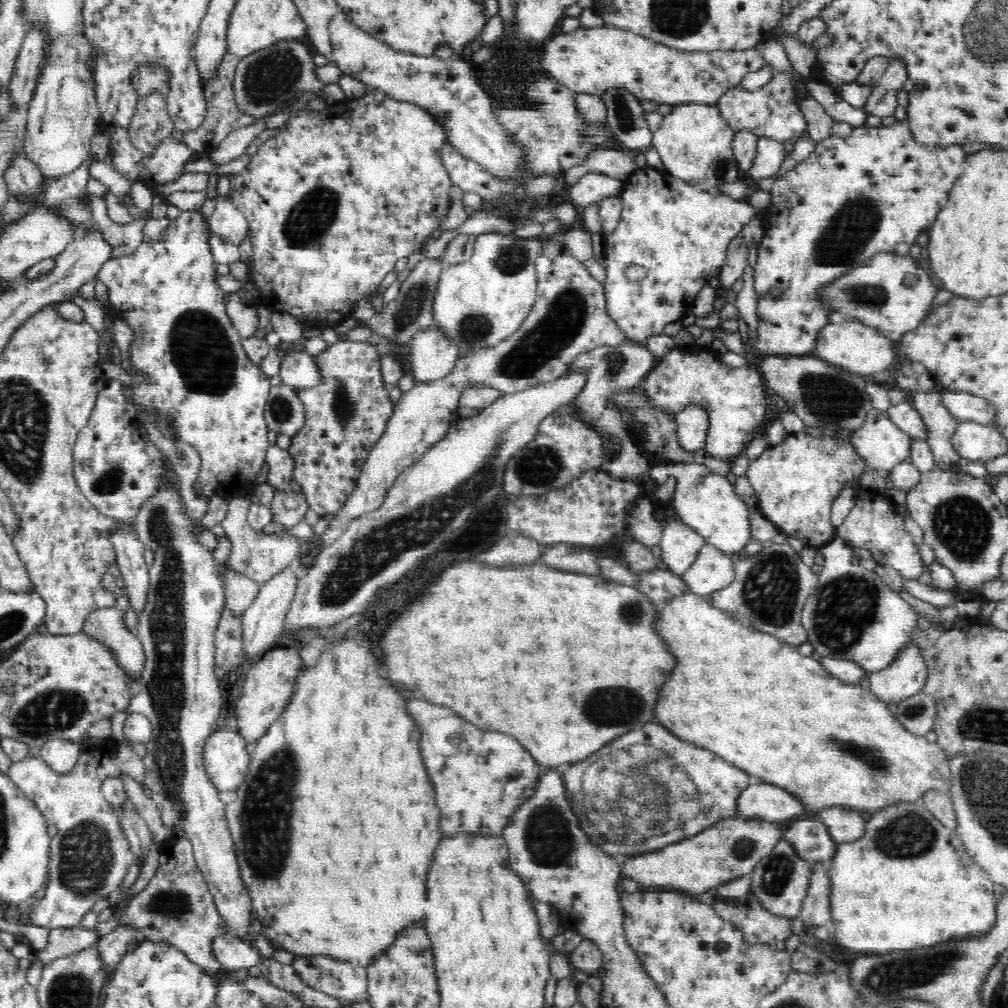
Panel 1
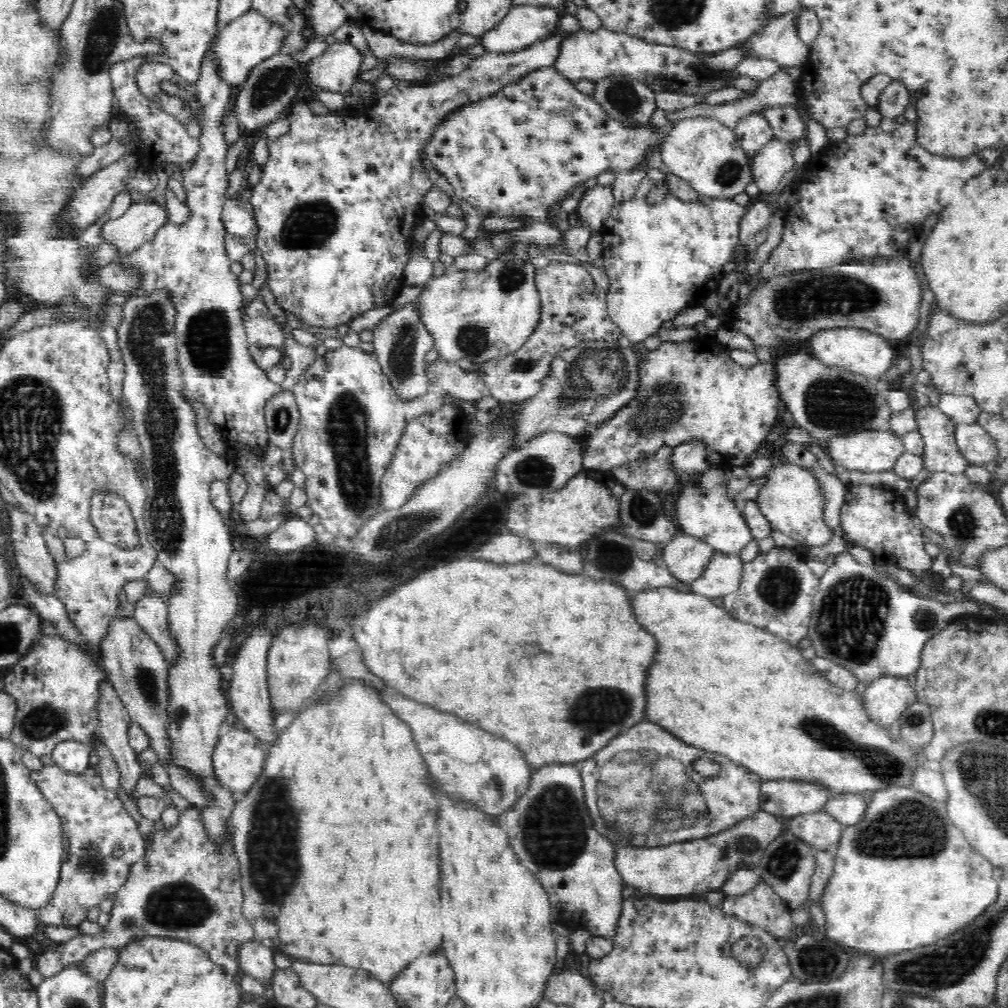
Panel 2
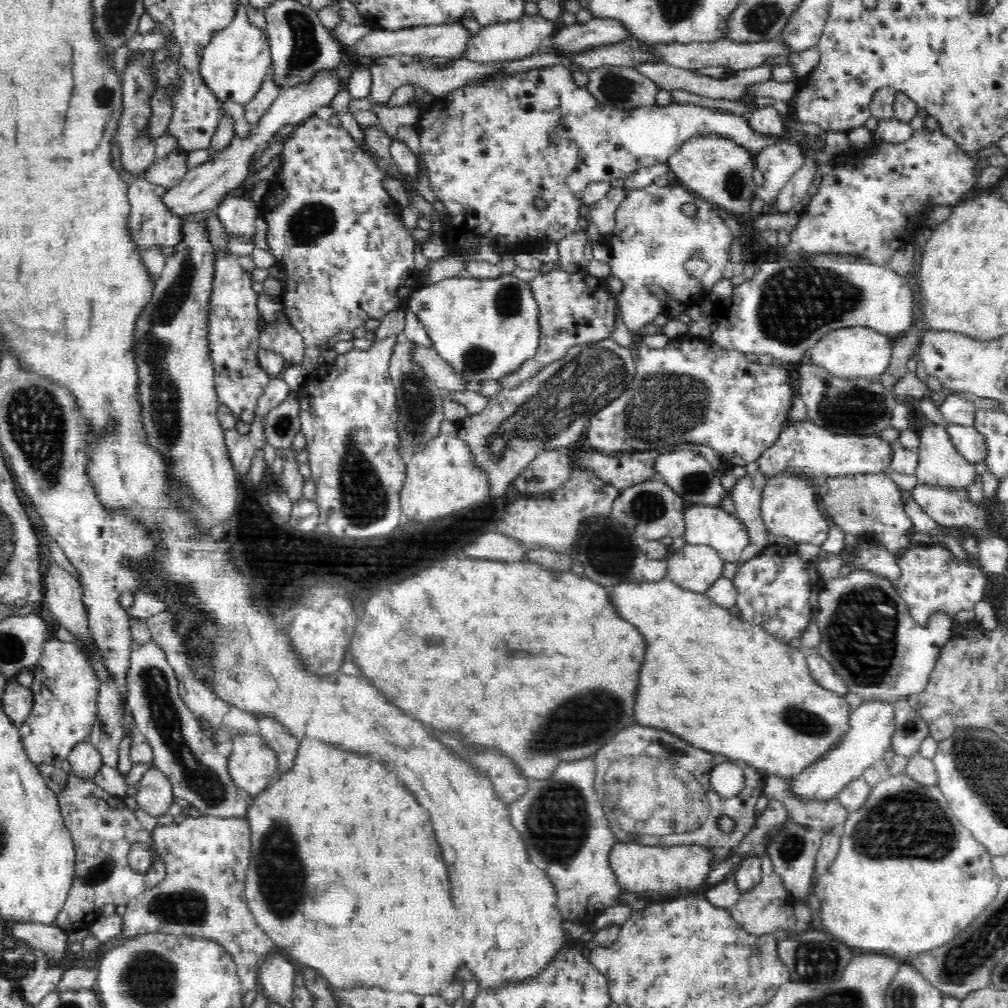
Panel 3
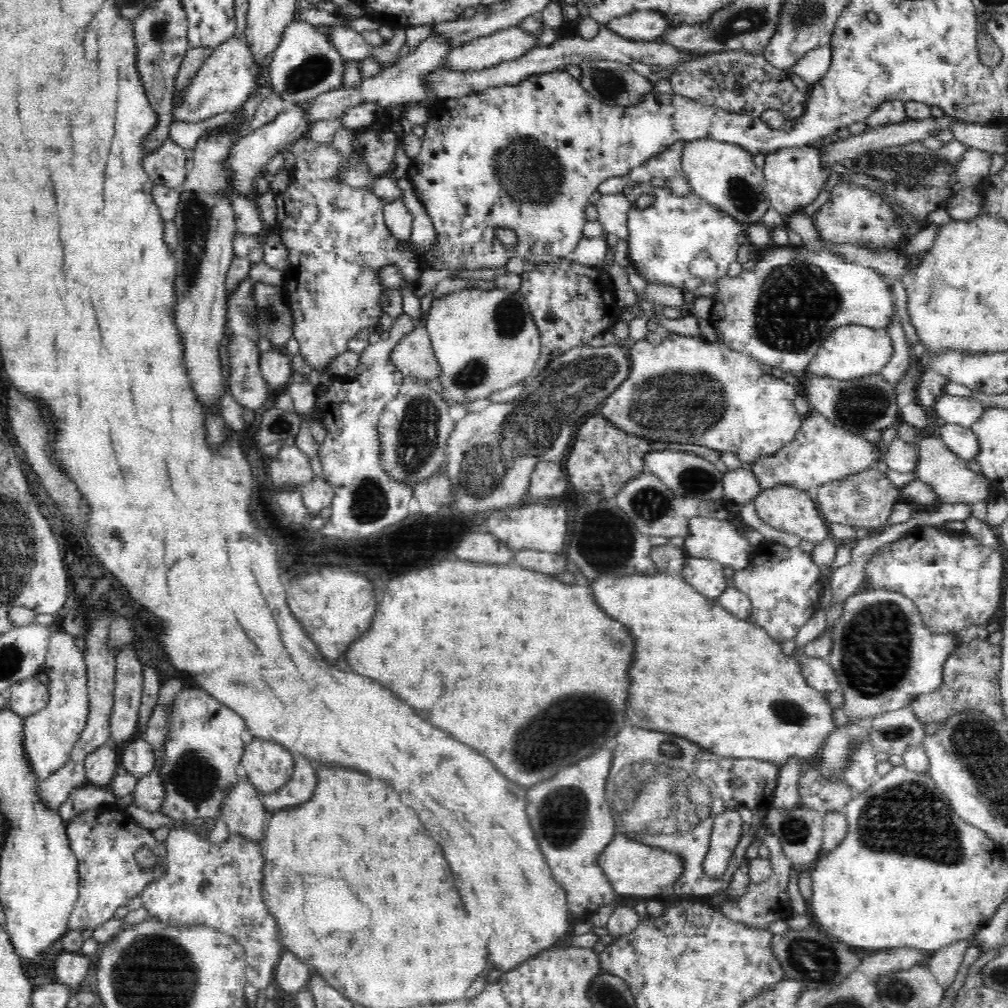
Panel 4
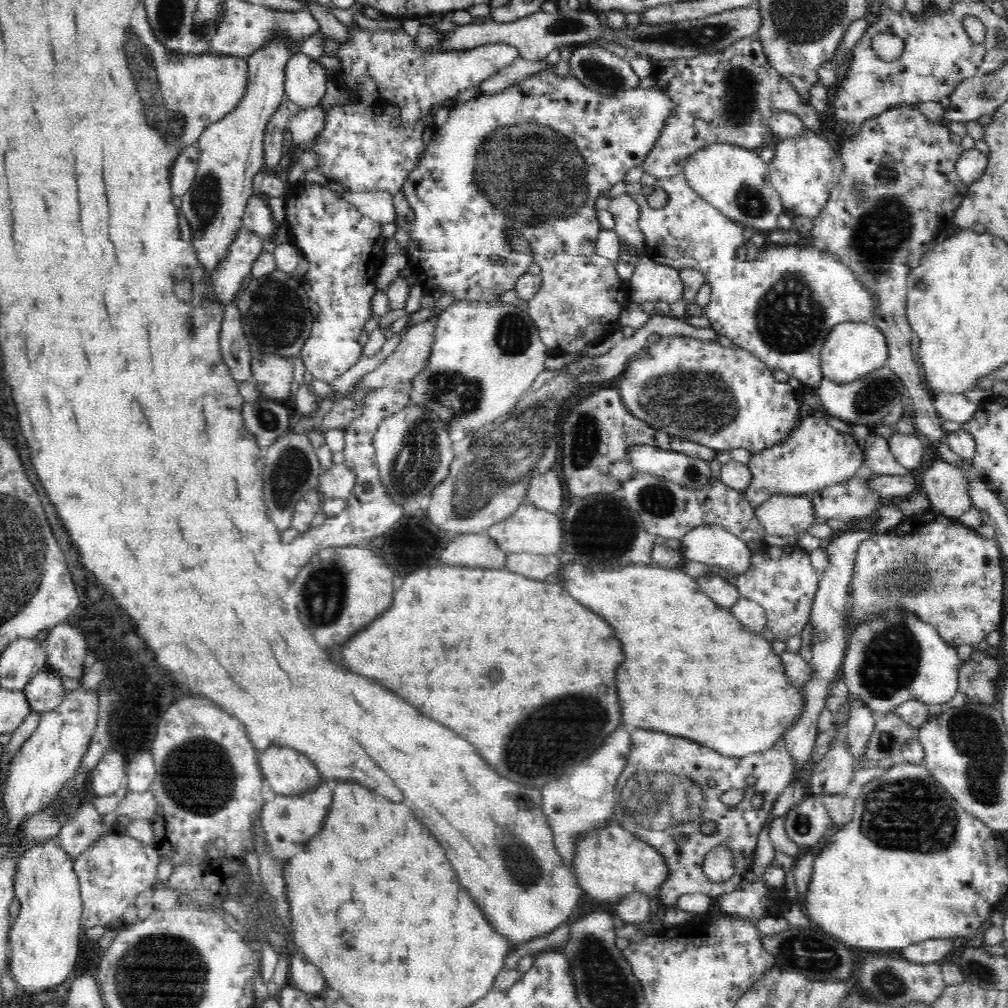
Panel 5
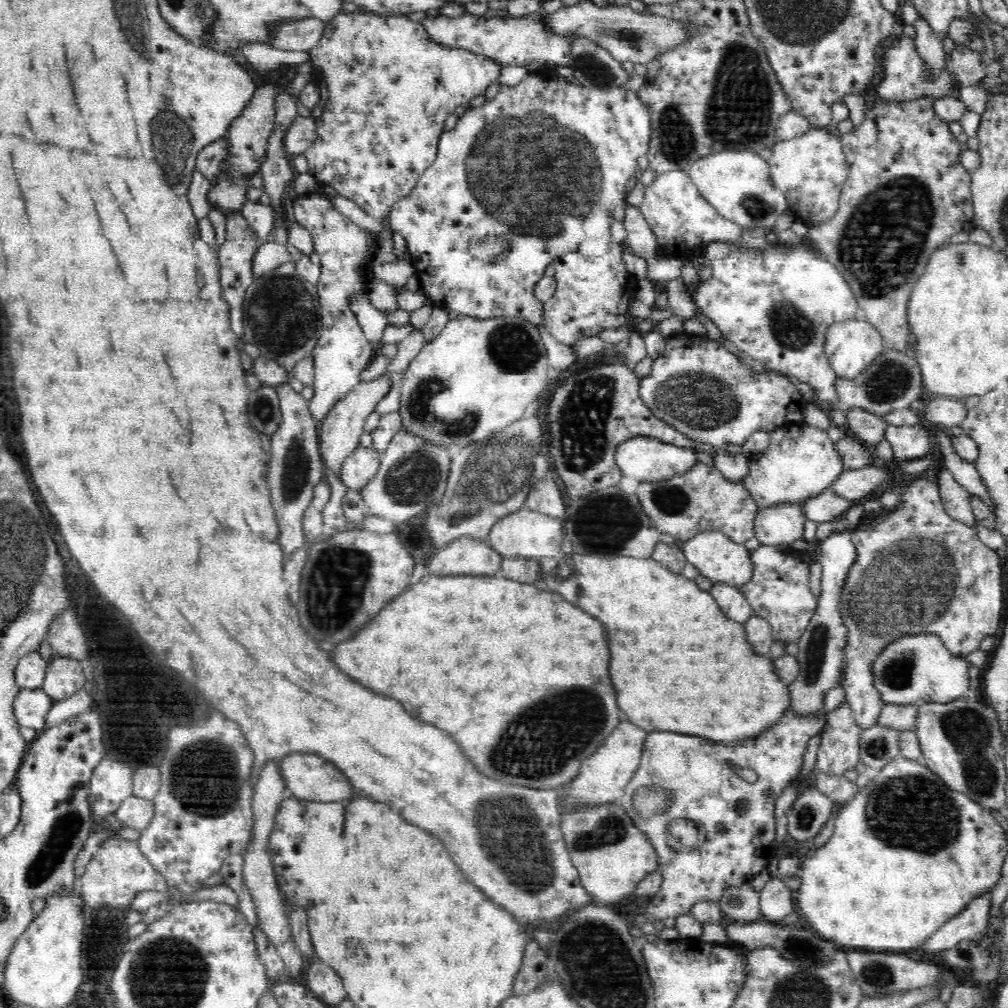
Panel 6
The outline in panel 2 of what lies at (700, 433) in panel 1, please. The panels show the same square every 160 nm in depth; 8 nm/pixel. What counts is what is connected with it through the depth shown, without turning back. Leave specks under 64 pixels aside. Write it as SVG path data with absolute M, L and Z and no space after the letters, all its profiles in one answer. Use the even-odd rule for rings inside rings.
M692 438L673 447L672 465L676 467L678 478L699 473L710 466L709 452L704 439Z

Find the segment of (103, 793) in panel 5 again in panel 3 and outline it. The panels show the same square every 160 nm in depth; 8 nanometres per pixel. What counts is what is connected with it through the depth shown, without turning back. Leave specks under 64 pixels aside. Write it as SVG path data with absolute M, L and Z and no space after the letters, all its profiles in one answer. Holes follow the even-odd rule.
M88 740L75 744L65 758L65 767L68 770L87 779L92 779L102 765L100 753Z

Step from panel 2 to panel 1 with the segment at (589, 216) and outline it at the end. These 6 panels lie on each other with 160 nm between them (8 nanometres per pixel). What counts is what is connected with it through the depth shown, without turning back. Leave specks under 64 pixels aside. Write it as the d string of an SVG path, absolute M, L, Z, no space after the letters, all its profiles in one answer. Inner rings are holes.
M586 172L570 191L570 199L574 205L584 209L592 204L600 204L606 197L621 193L624 182L599 174L598 172Z

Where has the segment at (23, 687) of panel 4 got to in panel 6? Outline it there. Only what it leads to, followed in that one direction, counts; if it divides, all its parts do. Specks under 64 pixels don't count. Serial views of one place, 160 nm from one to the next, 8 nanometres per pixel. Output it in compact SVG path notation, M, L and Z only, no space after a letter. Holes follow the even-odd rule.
M55 656L46 671L43 691L55 702L66 700L84 688L84 662Z

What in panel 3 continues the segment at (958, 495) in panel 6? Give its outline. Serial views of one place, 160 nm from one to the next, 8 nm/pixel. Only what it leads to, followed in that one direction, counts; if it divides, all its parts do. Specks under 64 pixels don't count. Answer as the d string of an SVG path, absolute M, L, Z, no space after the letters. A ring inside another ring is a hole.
M928 422L920 428L920 446L919 446L919 463L915 472L916 480L918 483L922 484L931 484L931 485L944 485L948 487L964 487L967 486L973 481L974 475L978 475L975 472L974 465L968 462L954 446L954 443L951 441L950 433L947 429L948 422Z

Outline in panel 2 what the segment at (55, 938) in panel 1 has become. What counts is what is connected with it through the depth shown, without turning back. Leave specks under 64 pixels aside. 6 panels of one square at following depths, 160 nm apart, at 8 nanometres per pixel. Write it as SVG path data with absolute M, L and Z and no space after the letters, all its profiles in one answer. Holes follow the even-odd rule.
M193 807L179 814L174 828L154 830L147 842L146 854L129 868L127 879L114 893L114 906L102 932L97 935L80 933L58 946L45 946L32 956L34 968L45 977L64 965L82 962L99 948L122 948L133 939L160 935L200 947L224 974L240 976L236 949L240 943L253 940L253 926L242 912L241 874L229 831L224 837L224 848L213 846L201 830L198 813Z

